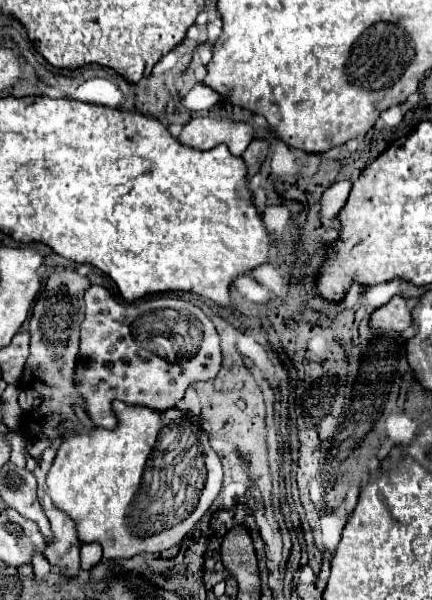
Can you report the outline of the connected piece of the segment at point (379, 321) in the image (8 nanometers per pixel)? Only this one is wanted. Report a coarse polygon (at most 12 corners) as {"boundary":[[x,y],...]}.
{"boundary":[[405,296],[371,314],[373,328],[403,332],[413,316]]}

